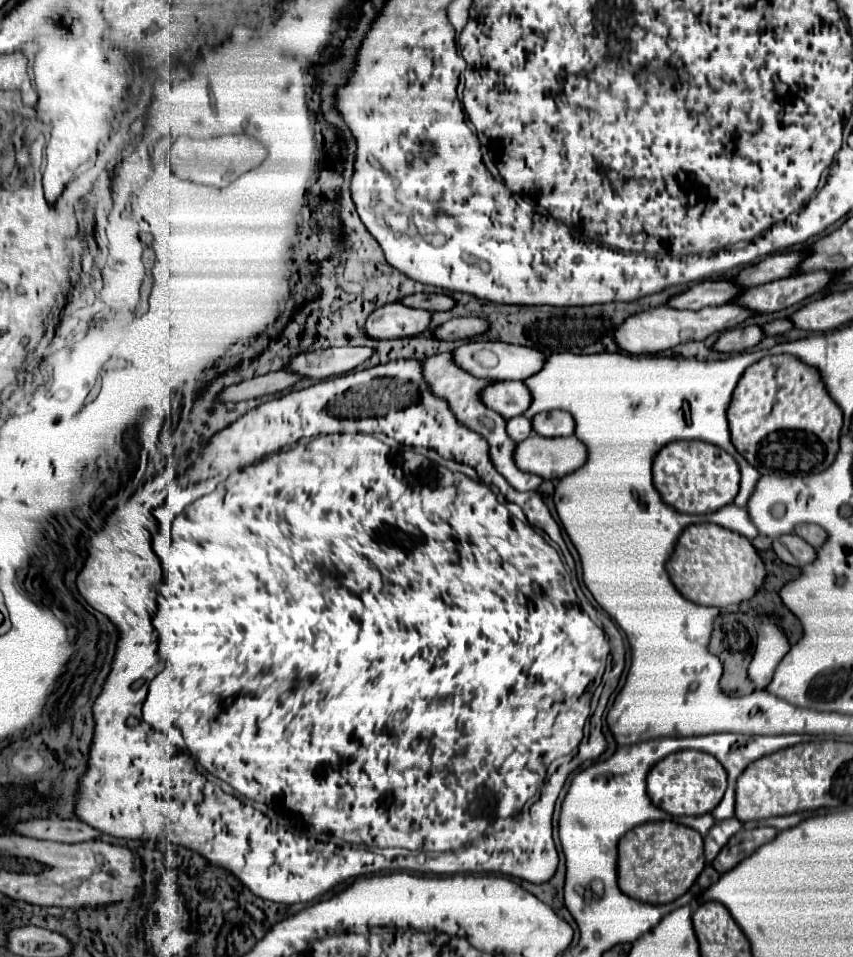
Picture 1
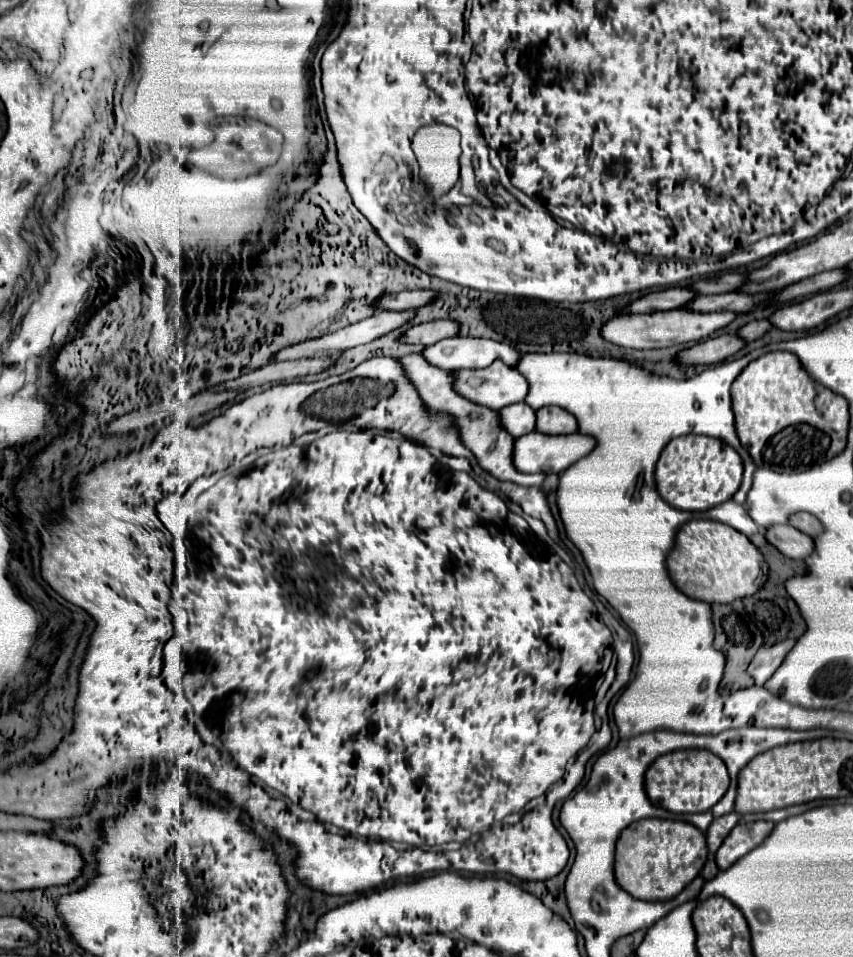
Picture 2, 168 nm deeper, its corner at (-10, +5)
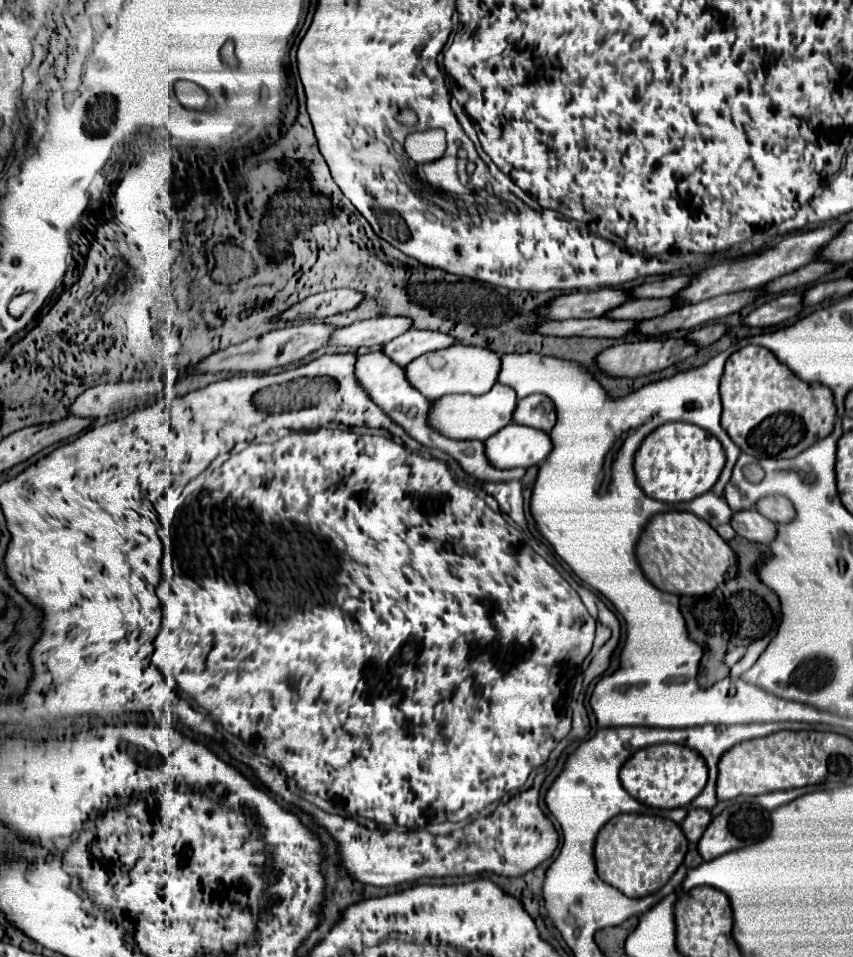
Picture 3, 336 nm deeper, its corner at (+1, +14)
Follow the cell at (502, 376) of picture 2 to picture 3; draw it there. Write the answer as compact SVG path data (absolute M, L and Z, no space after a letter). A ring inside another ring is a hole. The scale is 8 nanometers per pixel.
M450 346L434 352L426 352L404 366L408 382L428 400L440 398L444 394L484 394L496 384L496 376L500 368L500 356L488 348L472 348L472 346Z

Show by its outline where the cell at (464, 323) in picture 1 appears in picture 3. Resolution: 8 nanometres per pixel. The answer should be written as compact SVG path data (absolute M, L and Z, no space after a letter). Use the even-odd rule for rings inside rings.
M382 316L360 320L350 326L336 328L330 334L328 344L342 348L360 348L360 346L384 346L388 340L410 330L410 320L402 316Z

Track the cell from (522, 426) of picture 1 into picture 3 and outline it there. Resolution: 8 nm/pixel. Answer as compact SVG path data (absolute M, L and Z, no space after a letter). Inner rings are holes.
M496 382L490 392L482 396L472 394L448 394L430 402L428 426L452 440L488 440L492 434L502 430L512 422L512 412L516 408L516 392L510 386Z

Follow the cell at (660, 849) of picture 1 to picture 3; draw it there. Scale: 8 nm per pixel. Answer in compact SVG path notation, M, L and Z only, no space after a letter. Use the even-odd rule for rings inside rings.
M618 814L602 826L594 844L598 876L630 898L642 898L660 890L682 864L688 840L682 828L660 816Z

